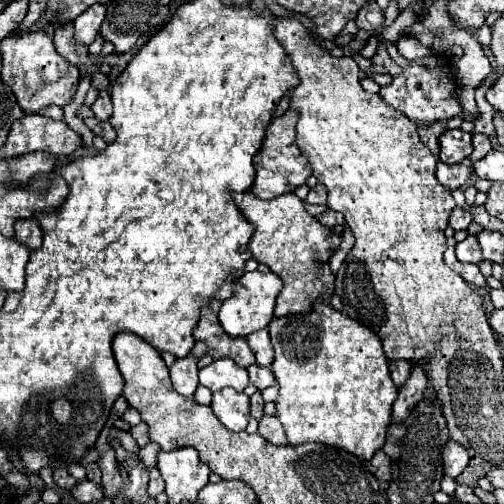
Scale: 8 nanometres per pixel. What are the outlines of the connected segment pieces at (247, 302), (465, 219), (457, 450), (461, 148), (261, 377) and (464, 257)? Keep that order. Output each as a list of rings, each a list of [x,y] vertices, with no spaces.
[[[253,271],[253,273],[245,273],[241,279],[235,281],[235,295],[227,301],[223,301],[221,311],[219,311],[219,321],[221,327],[225,329],[227,335],[233,337],[245,337],[253,331],[265,329],[269,325],[269,321],[273,319],[273,307],[275,307],[275,299],[279,295],[283,287],[283,281],[279,275],[275,275],[273,271]]]
[[[455,207],[451,211],[451,217],[449,217],[449,225],[455,229],[455,231],[461,231],[461,229],[467,229],[469,223],[471,223],[471,213],[469,213],[469,207]]]
[[[447,441],[447,445],[443,447],[443,451],[441,451],[441,455],[443,455],[443,469],[445,469],[445,475],[449,475],[449,477],[459,477],[459,473],[467,467],[467,463],[469,463],[469,455],[467,455],[467,451],[465,451],[465,447],[459,447],[459,443],[455,443],[455,441]]]
[[[451,129],[451,131],[445,131],[441,137],[439,137],[439,159],[443,163],[461,163],[465,161],[471,151],[473,151],[473,145],[471,145],[471,133],[465,133],[461,129]]]
[[[251,365],[247,371],[249,371],[249,377],[251,377],[251,383],[253,383],[259,391],[275,385],[275,377],[273,377],[273,371],[271,371],[269,367]]]
[[[467,235],[465,241],[457,243],[457,259],[463,263],[481,263],[481,247],[477,243],[475,235]]]

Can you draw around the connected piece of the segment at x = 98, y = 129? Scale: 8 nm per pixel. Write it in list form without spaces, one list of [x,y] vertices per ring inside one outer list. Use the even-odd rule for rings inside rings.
[[[91,117],[91,119],[85,119],[85,125],[87,125],[95,135],[103,137],[105,143],[113,143],[115,137],[117,137],[117,135],[115,135],[115,129],[113,129],[113,125],[111,125],[109,121],[99,121],[99,119]]]

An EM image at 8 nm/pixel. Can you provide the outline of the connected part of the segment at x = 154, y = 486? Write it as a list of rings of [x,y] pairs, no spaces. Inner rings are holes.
[[[157,467],[151,469],[151,473],[149,473],[149,489],[147,491],[149,491],[151,497],[157,497],[159,493],[165,491],[165,481],[161,479],[161,473],[159,473]]]

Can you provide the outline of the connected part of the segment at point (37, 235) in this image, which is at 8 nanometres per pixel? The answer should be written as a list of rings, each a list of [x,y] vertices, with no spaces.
[[[31,219],[31,221],[17,221],[15,223],[15,239],[19,243],[23,243],[25,247],[29,247],[29,251],[39,249],[41,241],[43,241],[39,223],[35,219]]]

